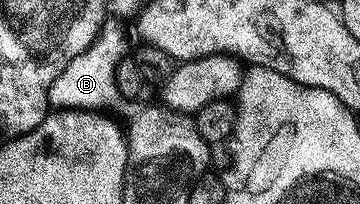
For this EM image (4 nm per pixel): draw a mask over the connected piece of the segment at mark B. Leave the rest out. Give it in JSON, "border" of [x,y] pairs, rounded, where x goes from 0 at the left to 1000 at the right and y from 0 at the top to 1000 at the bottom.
{"border":[[[289,137],[278,176],[264,186],[261,211],[239,250],[242,279],[214,270],[219,299],[200,289],[208,319],[178,328],[169,368],[142,417],[153,456],[131,451],[131,490],[147,515],[164,495],[150,529],[164,544],[192,534],[250,534],[256,544],[319,544],[347,515],[347,480],[336,466],[331,417],[319,397],[319,348],[331,333],[331,304],[356,275],[353,201],[319,142]]]}

